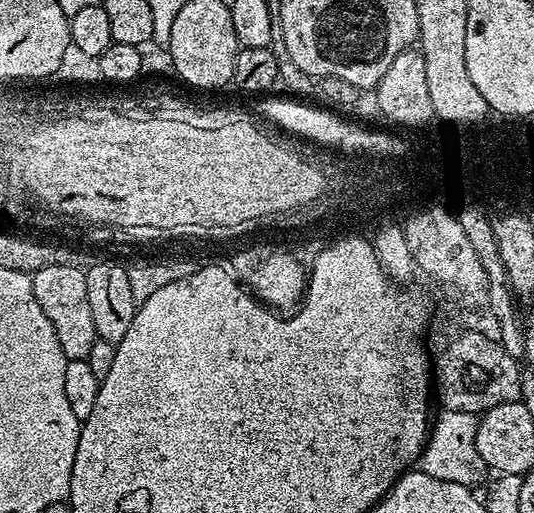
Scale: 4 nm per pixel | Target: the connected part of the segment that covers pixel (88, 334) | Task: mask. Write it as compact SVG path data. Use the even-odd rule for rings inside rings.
M46 265L46 269L31 272L34 297L42 305L42 313L46 313L50 325L54 325L58 345L62 345L62 353L69 360L87 359L97 338L84 272L85 268L80 265Z

